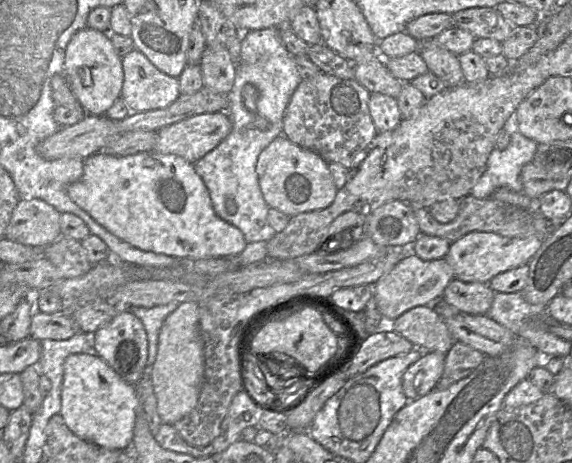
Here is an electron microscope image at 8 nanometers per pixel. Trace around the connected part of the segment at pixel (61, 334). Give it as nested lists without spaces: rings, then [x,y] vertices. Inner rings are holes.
[[[35,312],[30,326],[30,337],[38,341],[45,339],[66,340],[80,333],[80,327],[72,315]]]

